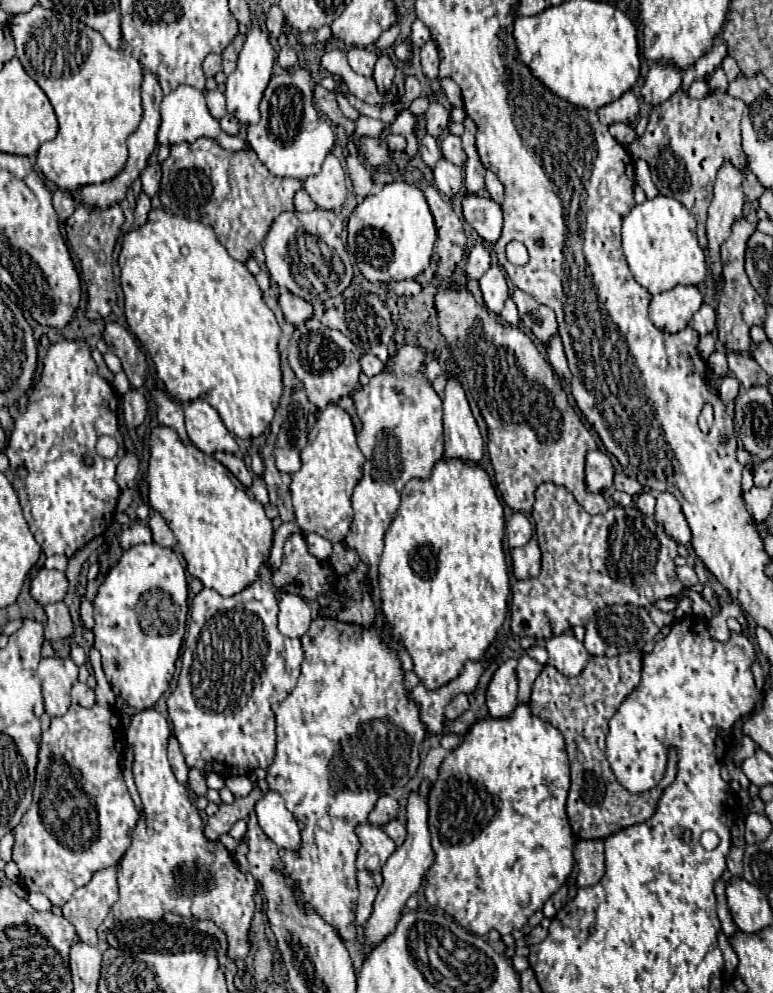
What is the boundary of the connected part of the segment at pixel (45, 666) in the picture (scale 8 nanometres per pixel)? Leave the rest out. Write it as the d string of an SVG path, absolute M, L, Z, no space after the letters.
M42 659L38 665L38 677L42 681L44 707L50 717L64 715L70 707L70 689L78 677L78 667L70 659Z

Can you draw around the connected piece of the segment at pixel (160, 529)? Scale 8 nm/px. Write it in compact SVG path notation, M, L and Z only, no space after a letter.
M152 513L152 515L150 515L148 527L150 527L152 537L154 537L154 541L156 541L158 545L162 545L162 547L174 547L174 545L176 545L176 537L174 537L174 533L170 531L168 523L164 521L164 517L162 517L160 513Z

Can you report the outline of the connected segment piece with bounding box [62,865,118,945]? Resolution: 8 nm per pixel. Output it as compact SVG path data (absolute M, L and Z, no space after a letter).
M118 865L100 869L92 875L90 883L76 889L72 899L62 907L64 917L74 925L76 935L84 943L98 943L96 929L110 913L110 907L118 899Z

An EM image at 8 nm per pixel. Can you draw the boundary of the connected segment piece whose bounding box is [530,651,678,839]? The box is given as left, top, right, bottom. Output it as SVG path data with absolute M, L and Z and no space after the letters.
M630 651L616 657L590 657L588 665L578 677L566 677L552 665L546 665L532 685L532 715L554 725L566 741L572 775L566 813L576 839L606 839L608 835L618 833L624 827L644 823L654 815L662 791L674 781L678 773L678 753L676 749L670 749L668 769L662 781L654 789L634 795L620 787L604 757L608 721L616 713L620 703L628 697L628 693L632 693L634 687L640 685L640 673L642 653Z

